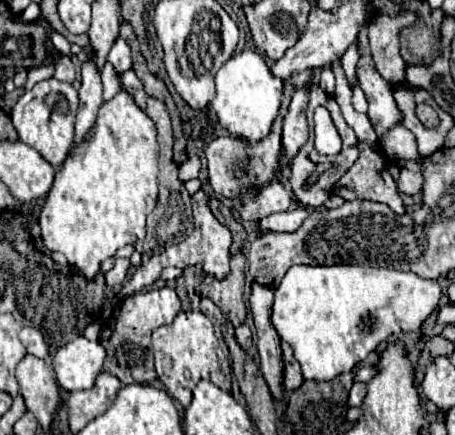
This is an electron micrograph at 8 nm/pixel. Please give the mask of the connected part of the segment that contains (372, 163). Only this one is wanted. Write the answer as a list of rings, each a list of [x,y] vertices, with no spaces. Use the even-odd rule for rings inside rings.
[[[338,59],[338,61],[332,63],[332,71],[334,71],[334,77],[336,77],[336,91],[334,91],[334,97],[336,97],[336,101],[338,101],[340,109],[342,109],[342,115],[344,115],[344,119],[346,119],[346,123],[356,131],[356,137],[358,137],[358,141],[360,141],[360,157],[358,157],[358,161],[340,177],[340,181],[338,181],[336,187],[334,187],[334,193],[340,195],[340,197],[344,197],[346,201],[352,201],[352,199],[370,199],[370,201],[386,203],[394,213],[404,213],[406,209],[404,209],[402,197],[400,197],[400,193],[398,193],[398,189],[396,189],[394,179],[392,179],[390,173],[388,173],[388,163],[386,163],[386,159],[384,159],[384,155],[382,155],[382,151],[380,151],[380,147],[378,147],[378,137],[376,137],[376,133],[374,133],[374,127],[372,127],[368,115],[358,113],[358,111],[352,107],[352,101],[350,101],[350,99],[352,99],[352,87],[350,87],[346,75],[344,75],[342,59]]]

